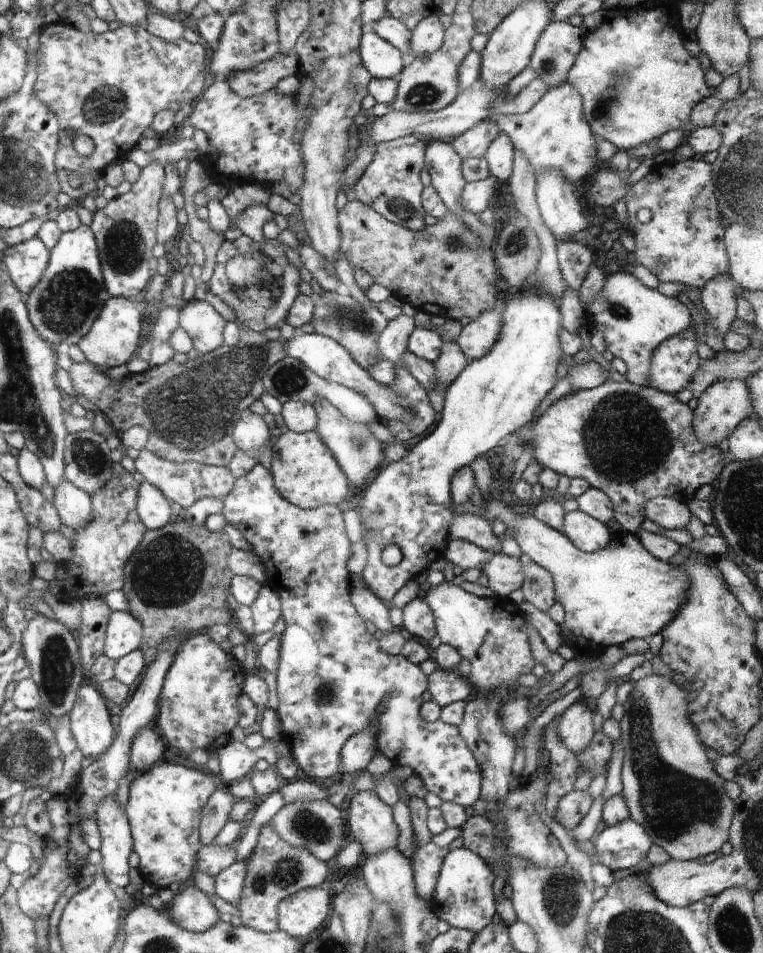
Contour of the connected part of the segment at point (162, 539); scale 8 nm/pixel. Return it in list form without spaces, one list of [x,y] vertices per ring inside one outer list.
[[[181,516],[164,528],[148,530],[144,542],[127,564],[124,592],[130,600],[129,611],[143,622],[146,636],[141,649],[149,664],[156,662],[172,638],[182,636],[186,642],[216,624],[236,622],[223,589],[236,576],[228,560],[236,549],[226,530],[215,533]]]

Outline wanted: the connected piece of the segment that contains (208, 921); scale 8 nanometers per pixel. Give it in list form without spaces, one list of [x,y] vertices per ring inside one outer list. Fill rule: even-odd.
[[[196,885],[186,888],[181,893],[176,892],[169,909],[172,918],[192,932],[208,932],[225,918],[220,916],[208,893]]]

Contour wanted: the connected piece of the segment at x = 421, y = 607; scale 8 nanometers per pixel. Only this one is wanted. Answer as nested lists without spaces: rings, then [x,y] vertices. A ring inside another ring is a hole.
[[[423,598],[412,599],[404,608],[403,622],[401,627],[406,628],[412,636],[422,638],[422,640],[432,640],[436,636],[434,624],[434,611],[428,606],[428,603]]]

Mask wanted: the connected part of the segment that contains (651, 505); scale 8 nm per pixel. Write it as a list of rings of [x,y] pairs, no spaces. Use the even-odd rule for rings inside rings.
[[[654,497],[648,500],[644,508],[645,518],[668,530],[686,528],[688,522],[691,522],[691,510],[678,499]]]

